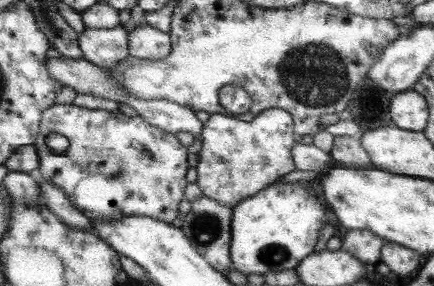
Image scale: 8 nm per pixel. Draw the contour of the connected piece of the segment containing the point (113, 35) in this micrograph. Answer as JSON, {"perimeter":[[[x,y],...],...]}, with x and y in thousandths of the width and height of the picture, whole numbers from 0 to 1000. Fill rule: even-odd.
{"perimeter":[[[283,91],[265,94],[265,101],[196,98],[191,119],[182,122],[182,157],[194,178],[194,206],[242,245],[274,231],[283,210],[304,196],[297,171],[297,122],[300,115],[288,108]]]}

